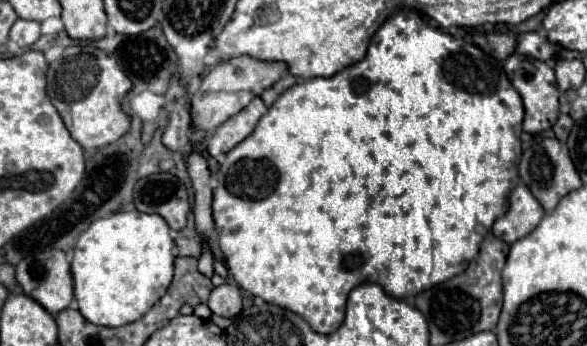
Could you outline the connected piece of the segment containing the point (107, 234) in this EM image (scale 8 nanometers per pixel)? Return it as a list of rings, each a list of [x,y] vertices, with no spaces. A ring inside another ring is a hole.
[[[140,210],[100,218],[78,238],[72,258],[74,296],[82,316],[100,326],[140,320],[168,290],[174,276],[174,240],[168,222]]]

